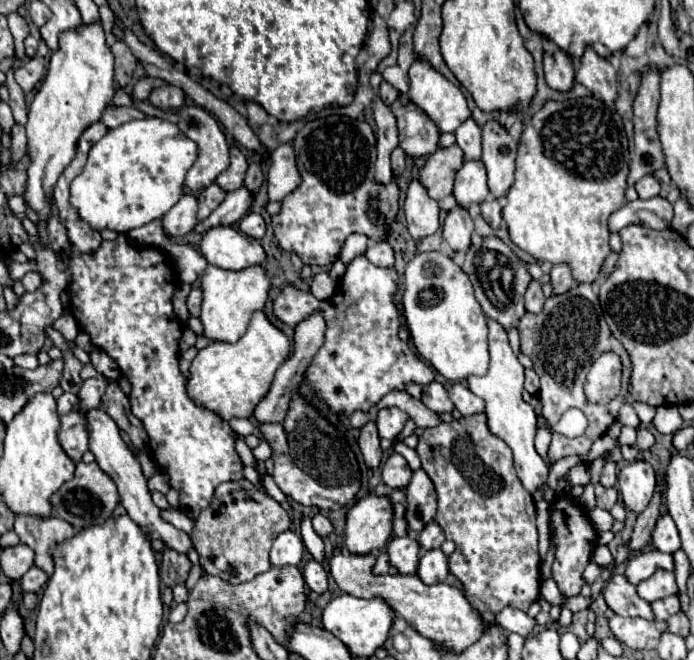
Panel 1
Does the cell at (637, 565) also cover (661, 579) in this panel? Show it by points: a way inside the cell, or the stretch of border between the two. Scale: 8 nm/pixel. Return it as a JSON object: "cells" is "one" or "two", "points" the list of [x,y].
{"cells":"two","points":[[636,585],[642,582],[642,580],[646,580],[646,578],[652,576],[652,574],[657,569],[674,571]]}

